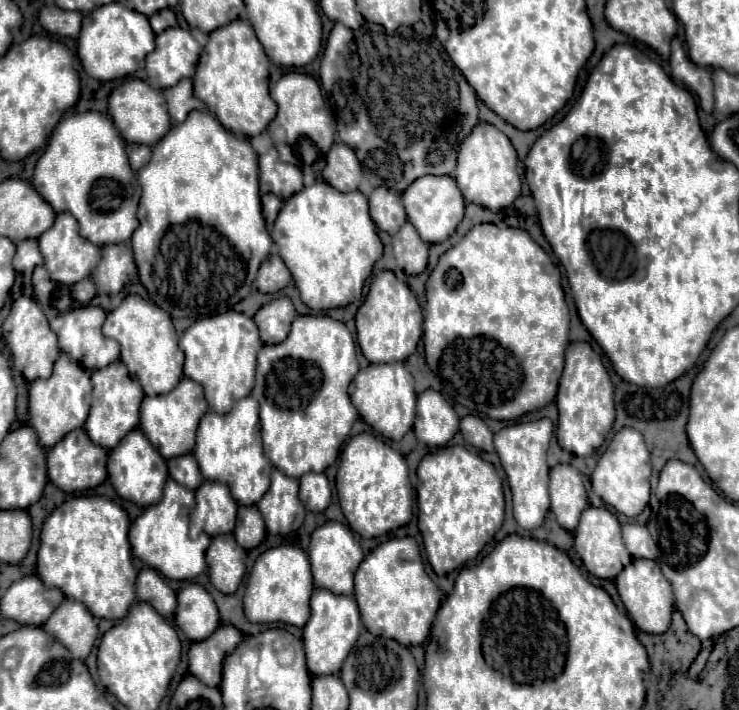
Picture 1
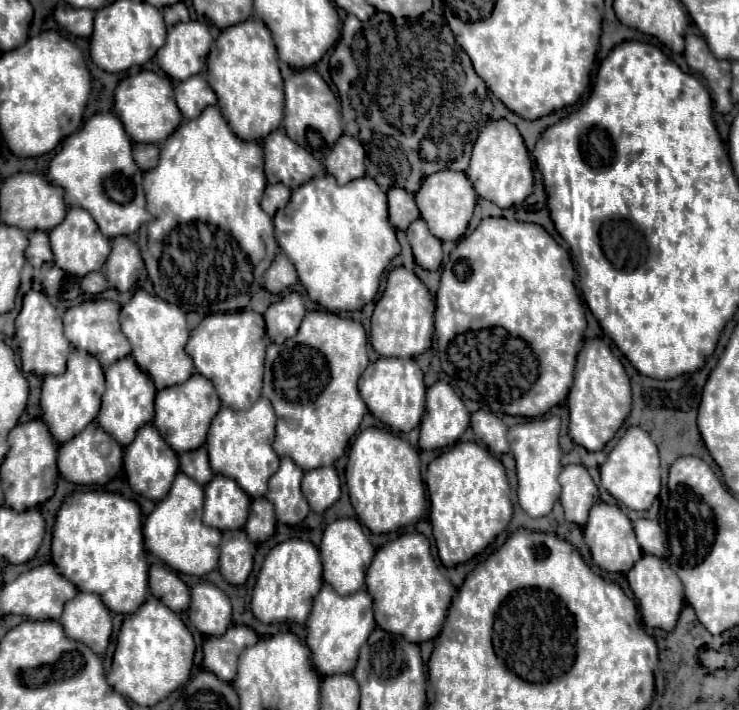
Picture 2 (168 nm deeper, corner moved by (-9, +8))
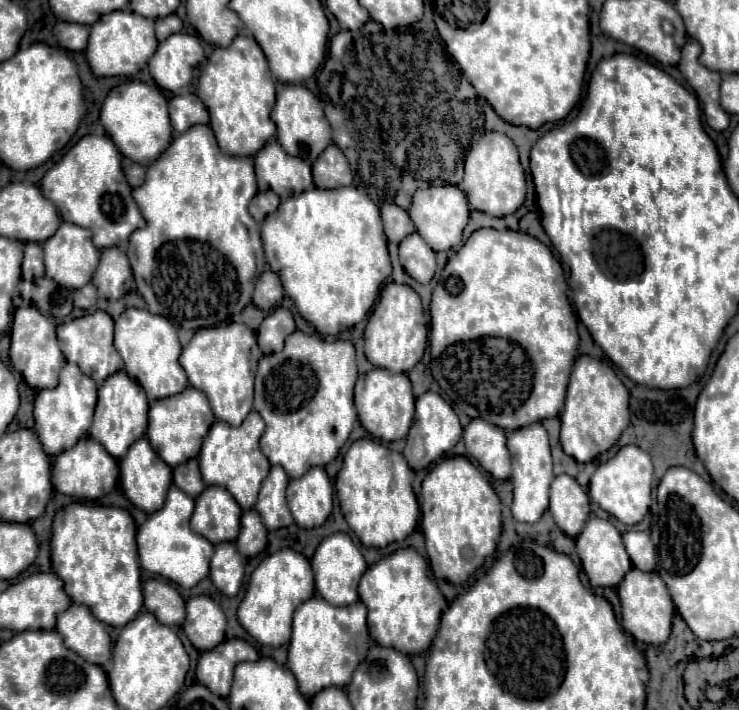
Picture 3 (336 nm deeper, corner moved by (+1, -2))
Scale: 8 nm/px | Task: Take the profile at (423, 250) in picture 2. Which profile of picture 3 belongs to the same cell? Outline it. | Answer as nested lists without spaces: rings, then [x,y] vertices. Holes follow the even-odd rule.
[[[412,233],[400,243],[400,263],[404,271],[418,283],[430,283],[436,271],[434,251],[420,239],[418,233]]]

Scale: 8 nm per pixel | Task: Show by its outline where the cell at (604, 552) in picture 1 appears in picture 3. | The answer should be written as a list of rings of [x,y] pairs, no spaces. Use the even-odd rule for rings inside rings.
[[[590,517],[582,533],[576,537],[576,551],[582,559],[582,567],[594,587],[616,587],[631,570],[631,561],[616,527],[600,517]]]

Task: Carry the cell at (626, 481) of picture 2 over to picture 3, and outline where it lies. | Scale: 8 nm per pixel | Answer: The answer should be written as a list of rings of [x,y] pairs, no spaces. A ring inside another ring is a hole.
[[[624,445],[610,461],[602,463],[590,479],[590,499],[598,503],[604,511],[614,515],[618,521],[626,525],[636,525],[650,509],[650,493],[652,493],[652,461],[646,451],[636,445]]]

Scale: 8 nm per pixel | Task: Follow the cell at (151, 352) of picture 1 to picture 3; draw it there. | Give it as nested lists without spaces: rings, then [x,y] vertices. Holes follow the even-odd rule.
[[[136,307],[126,309],[114,321],[114,345],[124,359],[126,373],[142,385],[142,389],[148,395],[148,401],[178,395],[188,385],[184,369],[178,363],[182,347],[178,343],[176,327],[168,319],[152,315],[148,309],[136,309]]]

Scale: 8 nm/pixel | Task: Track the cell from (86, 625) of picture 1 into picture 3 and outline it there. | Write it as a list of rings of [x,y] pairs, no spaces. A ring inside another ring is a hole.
[[[72,603],[60,619],[56,621],[56,631],[64,637],[64,645],[76,651],[88,663],[106,665],[112,657],[112,641],[106,633],[104,623],[100,623],[88,607]]]

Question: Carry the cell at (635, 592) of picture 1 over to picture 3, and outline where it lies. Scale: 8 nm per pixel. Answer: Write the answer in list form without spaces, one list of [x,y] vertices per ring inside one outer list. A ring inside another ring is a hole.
[[[632,569],[622,583],[618,585],[618,597],[622,603],[622,627],[638,641],[660,645],[668,641],[670,627],[672,627],[672,615],[674,615],[674,603],[670,599],[666,583],[660,579],[658,573],[646,573],[640,569]]]

